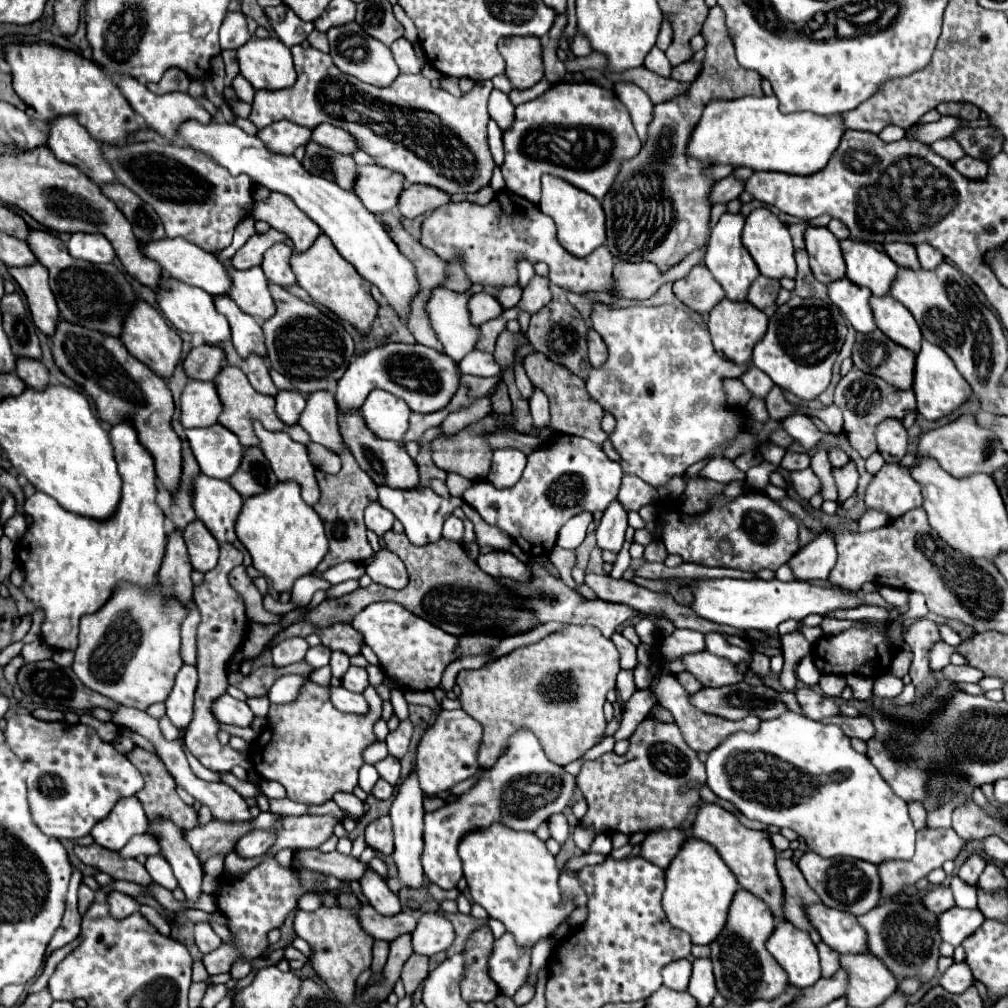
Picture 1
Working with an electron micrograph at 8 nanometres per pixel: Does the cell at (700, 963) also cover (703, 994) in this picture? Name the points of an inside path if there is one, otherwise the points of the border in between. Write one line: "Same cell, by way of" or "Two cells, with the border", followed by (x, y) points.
Same cell, by way of (700, 979)

